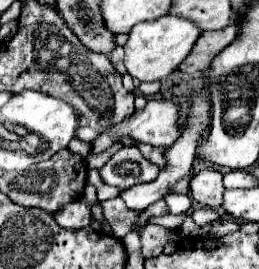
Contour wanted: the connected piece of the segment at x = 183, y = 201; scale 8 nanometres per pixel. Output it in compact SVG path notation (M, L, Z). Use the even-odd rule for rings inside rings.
M168 194L164 200L168 204L170 214L184 214L192 206L188 194Z

